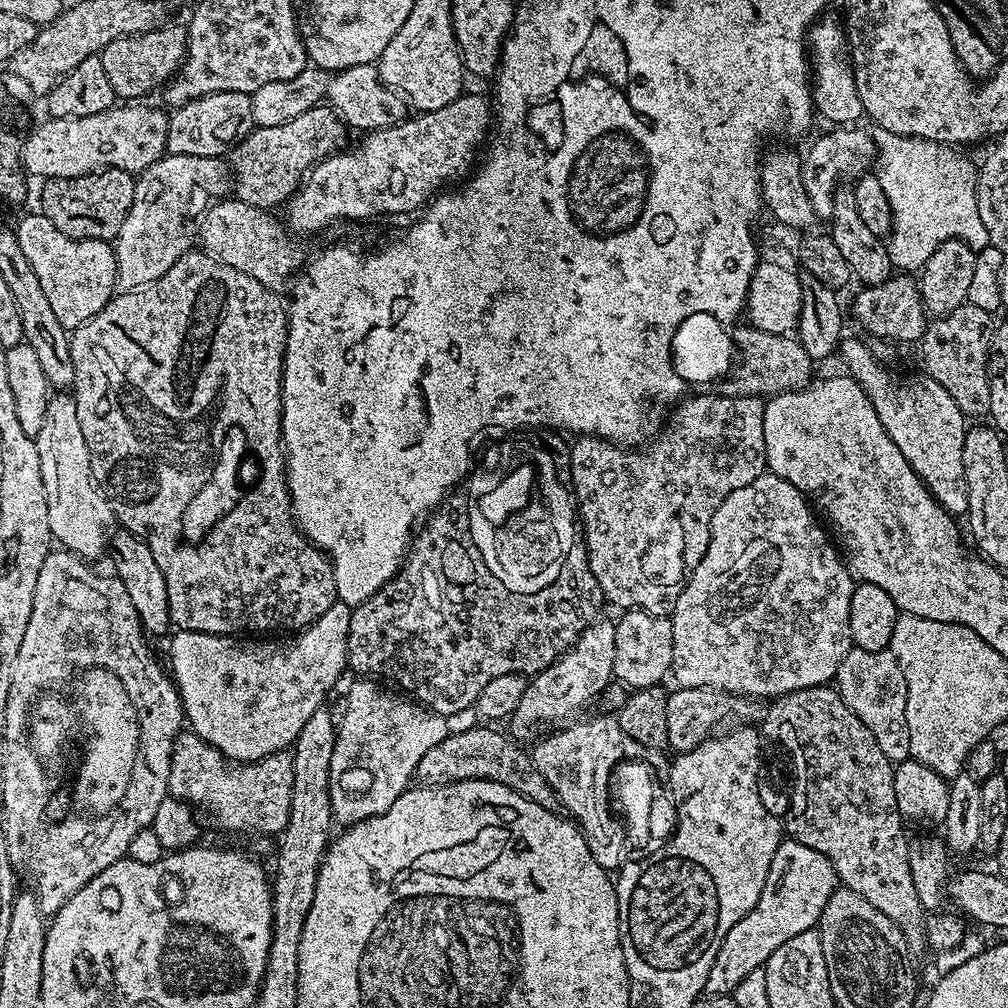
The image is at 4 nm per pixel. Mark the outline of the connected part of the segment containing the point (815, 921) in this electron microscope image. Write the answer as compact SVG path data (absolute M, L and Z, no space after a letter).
M781 839L755 908L732 927L726 938L722 938L718 958L714 958L714 966L710 966L710 974L706 977L703 995L732 996L738 982L742 982L746 974L763 968L778 946L790 942L794 934L802 934L819 925L822 910L826 910L826 902L830 902L830 894L834 894L837 887L836 871L825 856L797 840Z

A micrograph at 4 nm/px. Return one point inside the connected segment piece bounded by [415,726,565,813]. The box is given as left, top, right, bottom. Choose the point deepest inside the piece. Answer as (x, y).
(478, 753)

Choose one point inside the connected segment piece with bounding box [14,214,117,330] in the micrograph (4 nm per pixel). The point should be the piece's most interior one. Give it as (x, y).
(78, 276)

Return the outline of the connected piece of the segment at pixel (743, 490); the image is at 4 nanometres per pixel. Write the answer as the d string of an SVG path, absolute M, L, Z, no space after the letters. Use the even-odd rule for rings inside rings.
M771 474L754 478L754 482L750 482L750 486L742 486L738 490L734 490L734 494L727 496L722 502L722 506L718 506L710 526L706 554L698 562L698 566L688 576L688 579L684 581L676 599L676 606L670 613L672 645L674 646L670 676L671 679L677 680L675 683L679 687L706 686L707 688L717 688L719 692L730 692L741 698L747 698L747 696L775 698L790 694L794 690L806 690L819 684L827 685L829 682L835 681L838 666L842 666L842 658L846 658L846 654L854 646L850 634L850 598L852 597L854 578L848 573L848 565L842 559L837 545L830 539L829 533L827 531L824 533L820 529L815 514L817 515L809 497L798 491L790 482L786 482L786 478L778 478Z

